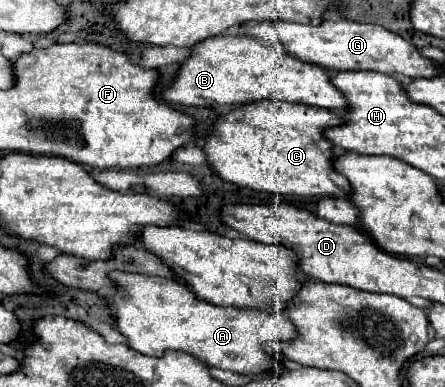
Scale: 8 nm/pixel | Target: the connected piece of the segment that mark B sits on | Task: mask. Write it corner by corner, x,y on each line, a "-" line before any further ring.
229,34
207,38
193,48
193,56
183,62
175,82
163,92
163,100
207,108
241,106
259,100
281,100
327,110
347,110
345,96
333,86
325,68
291,56
279,42
267,44
251,36

